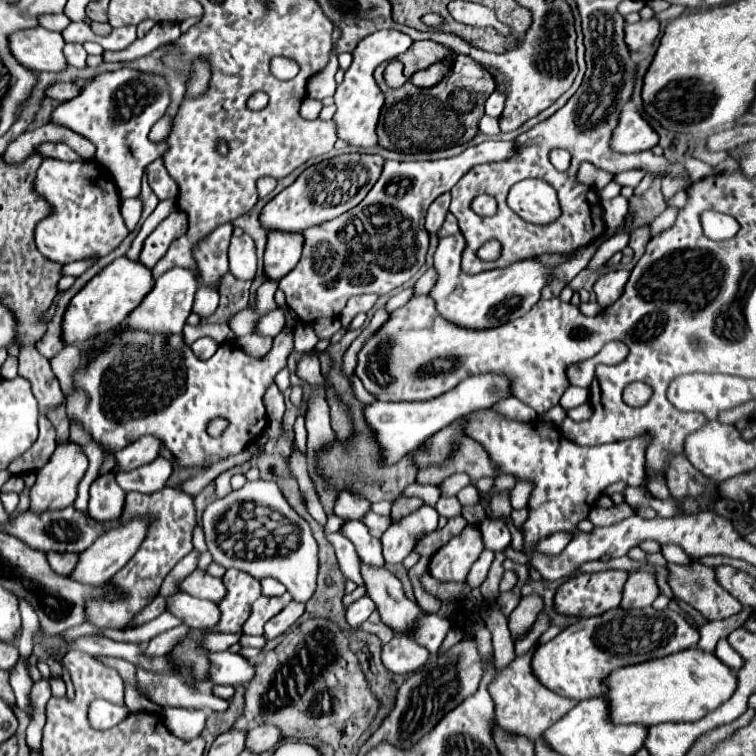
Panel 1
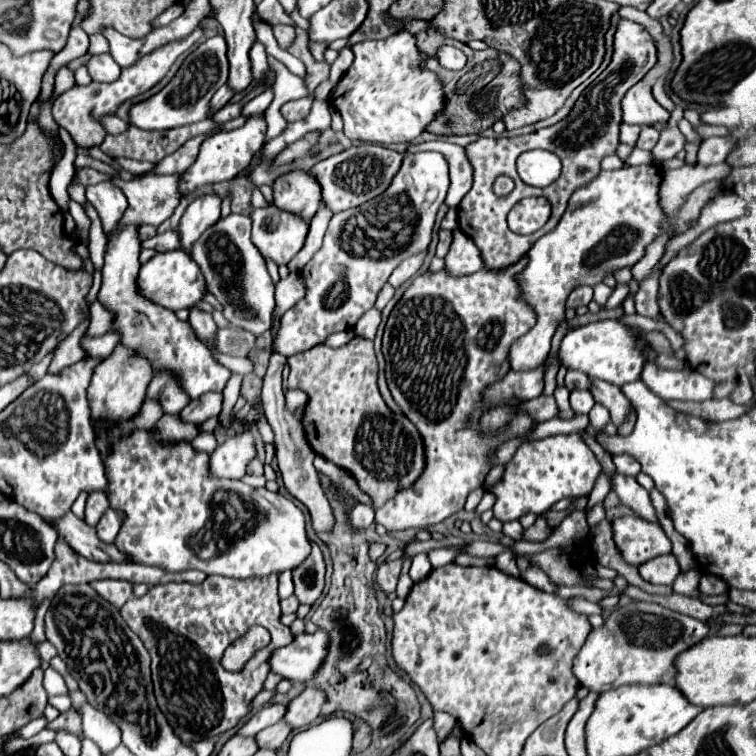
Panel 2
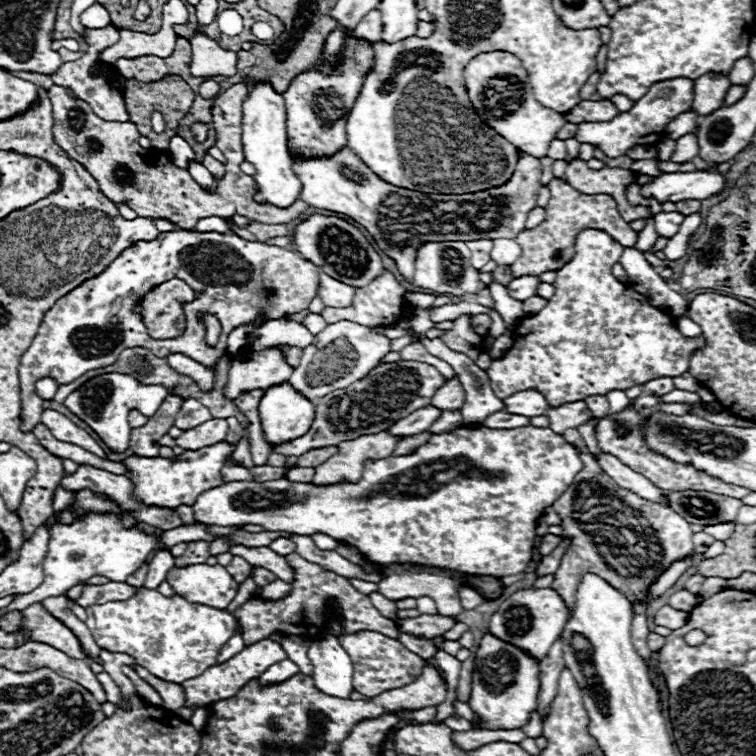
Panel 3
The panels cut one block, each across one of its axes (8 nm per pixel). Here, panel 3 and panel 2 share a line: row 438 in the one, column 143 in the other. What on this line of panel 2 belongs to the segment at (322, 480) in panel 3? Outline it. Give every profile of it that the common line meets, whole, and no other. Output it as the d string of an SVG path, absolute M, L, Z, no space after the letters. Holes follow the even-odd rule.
M118 344L112 352L112 356L108 356L102 364L96 366L96 372L92 376L92 384L88 388L88 402L90 402L90 410L92 410L92 420L128 420L132 418L146 396L146 388L150 384L150 380L154 378L154 370L150 366L150 360L140 356L136 350L126 348L124 344Z

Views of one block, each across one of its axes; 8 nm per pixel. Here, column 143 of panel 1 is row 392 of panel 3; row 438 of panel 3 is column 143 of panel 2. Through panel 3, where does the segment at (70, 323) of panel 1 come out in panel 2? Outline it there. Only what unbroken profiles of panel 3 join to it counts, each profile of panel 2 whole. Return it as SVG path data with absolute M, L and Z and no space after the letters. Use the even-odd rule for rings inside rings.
M178 248L170 252L158 252L152 260L148 260L140 268L140 292L144 292L144 296L154 300L156 304L162 304L164 308L180 310L180 308L192 308L198 302L202 302L204 292L208 290L198 264L192 260L188 252Z

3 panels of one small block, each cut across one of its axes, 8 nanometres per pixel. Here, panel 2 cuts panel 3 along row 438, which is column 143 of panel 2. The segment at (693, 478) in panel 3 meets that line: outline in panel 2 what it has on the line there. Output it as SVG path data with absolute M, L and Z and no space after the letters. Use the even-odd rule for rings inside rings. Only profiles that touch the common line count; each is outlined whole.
M268 574L260 578L236 580L224 576L208 576L204 584L158 584L142 598L132 598L120 608L122 618L134 634L144 642L152 658L152 682L154 694L160 710L164 712L168 724L182 742L198 742L204 738L220 736L236 728L248 714L250 704L256 694L264 690L264 680L270 672L270 656L274 650L294 642L294 634L288 626L280 622L280 600L278 600L278 574ZM254 624L264 626L272 634L272 642L260 650L242 672L226 672L220 664L224 650L244 636Z

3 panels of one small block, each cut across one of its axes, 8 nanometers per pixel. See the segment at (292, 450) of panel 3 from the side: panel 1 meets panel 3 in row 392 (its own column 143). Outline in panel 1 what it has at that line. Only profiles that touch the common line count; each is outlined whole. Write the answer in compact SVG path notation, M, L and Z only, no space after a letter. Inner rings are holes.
M124 328L124 332L116 332L116 340L110 340L110 334L98 334L96 338L90 340L90 344L88 344L88 356L82 356L80 366L74 372L74 392L68 394L68 398L66 398L66 412L68 412L68 418L80 420L84 424L84 428L94 436L94 440L98 440L102 444L102 448L108 450L108 452L116 452L120 448L126 448L130 442L138 440L140 436L152 434L152 436L156 436L156 438L162 440L164 448L168 448L174 454L174 458L180 462L180 466L204 466L204 468L208 468L214 458L226 458L226 456L232 456L232 454L242 452L244 446L248 446L248 442L252 440L254 428L256 428L256 436L262 434L262 430L266 426L266 408L262 404L262 396L264 396L266 388L274 382L274 376L278 374L278 370L282 370L286 366L286 358L288 358L290 352L292 352L292 332L280 332L274 338L274 346L272 346L270 354L264 356L262 360L244 354L236 344L220 344L220 348L216 350L216 354L210 360L206 360L206 362L204 360L198 360L194 356L194 352L186 346L182 334L168 336L166 340L162 340L162 336L152 336L148 332L136 332L132 328ZM214 418L224 418L228 422L228 428L222 432L220 438L212 438L206 432L208 422L214 420Z

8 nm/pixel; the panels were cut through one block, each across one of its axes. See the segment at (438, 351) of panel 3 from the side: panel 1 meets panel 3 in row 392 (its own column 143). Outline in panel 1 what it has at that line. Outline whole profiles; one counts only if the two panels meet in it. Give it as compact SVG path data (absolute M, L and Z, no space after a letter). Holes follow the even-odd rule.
M160 456L158 460L144 464L140 468L119 472L115 479L123 490L126 489L126 492L136 490L142 494L152 494L166 486L166 480L170 474L172 474L172 464Z

